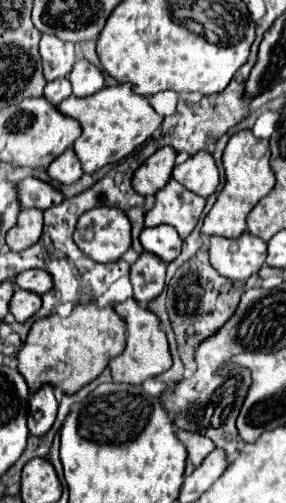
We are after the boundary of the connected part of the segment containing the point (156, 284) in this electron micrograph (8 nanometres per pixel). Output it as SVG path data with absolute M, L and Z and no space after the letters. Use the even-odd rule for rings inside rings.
M143 252L135 264L131 264L131 284L133 298L139 304L147 304L157 298L165 286L165 262L159 256Z

